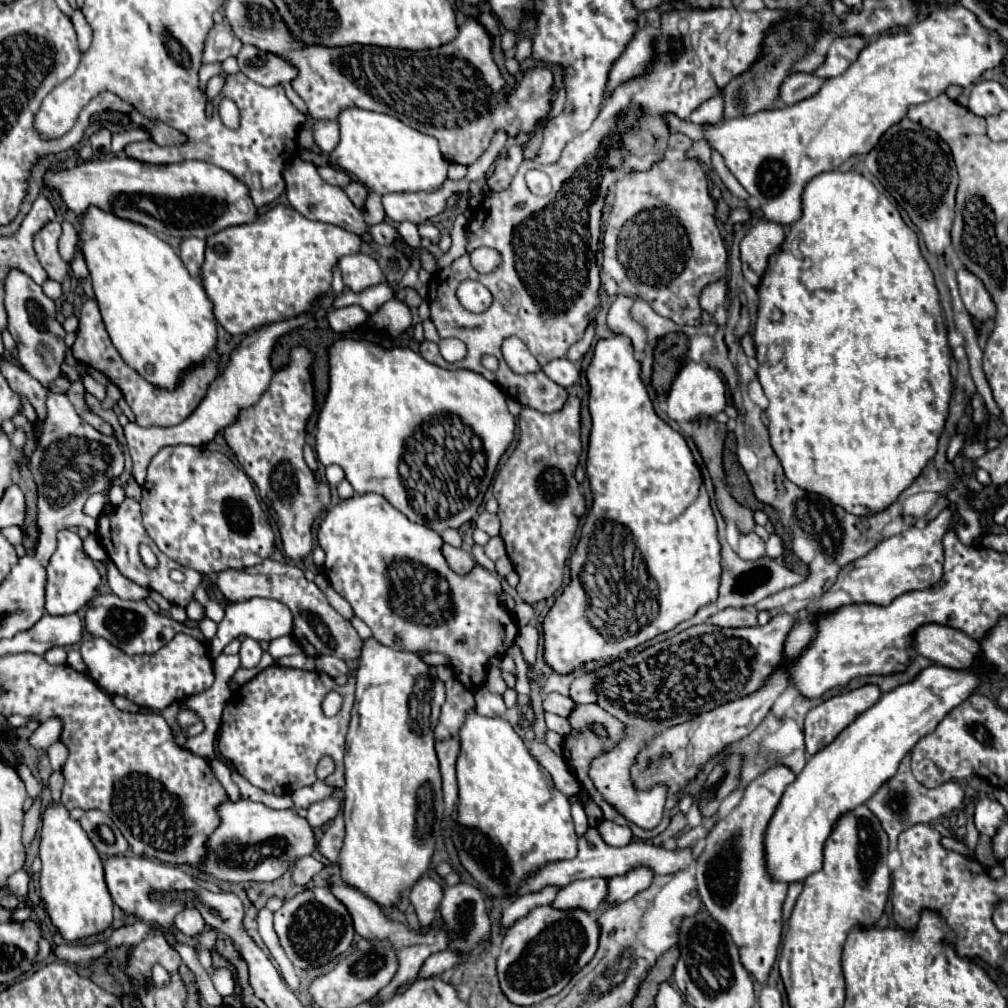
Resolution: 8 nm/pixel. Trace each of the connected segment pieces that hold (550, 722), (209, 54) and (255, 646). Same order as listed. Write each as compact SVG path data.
M545 713L545 723L547 723L547 729L551 729L563 737L571 731L571 725L567 725L567 719L553 715L553 713Z
M219 23L207 35L207 47L203 53L203 63L225 61L231 55L237 55L239 49L241 49L241 41L235 37L233 29L227 23Z
M245 639L241 643L241 651L239 651L239 657L241 657L241 667L243 669L253 669L259 665L261 661L261 655L263 655L263 649L259 647L259 643L255 639Z

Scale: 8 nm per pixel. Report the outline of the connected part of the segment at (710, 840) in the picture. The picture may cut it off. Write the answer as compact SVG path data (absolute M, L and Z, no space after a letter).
M777 765L757 777L743 795L743 801L717 825L705 839L705 849L695 861L695 879L699 897L709 915L731 935L739 947L739 959L747 973L765 983L777 959L783 926L782 907L787 883L775 883L767 877L763 837L785 787L795 781L791 769Z

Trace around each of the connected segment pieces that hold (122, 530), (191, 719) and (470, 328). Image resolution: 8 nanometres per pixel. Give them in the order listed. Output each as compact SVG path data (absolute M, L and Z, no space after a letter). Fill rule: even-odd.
M125 499L119 507L115 507L113 511L109 513L103 513L99 519L97 519L97 537L99 537L99 543L103 545L103 549L107 551L109 559L115 563L115 567L119 569L119 573L127 579L131 579L133 583L141 585L141 587L147 587L151 591L157 591L161 593L169 603L175 603L179 607L187 607L189 601L193 599L193 593L197 589L197 573L191 571L191 569L185 569L185 567L177 567L185 573L185 581L183 583L175 583L169 579L169 571L173 569L173 561L159 551L159 547L149 539L143 523L141 523L141 507L139 507L139 501L135 499ZM139 545L149 545L151 551L157 555L157 567L155 569L149 569L141 557L139 557Z
M181 705L181 711L179 711L179 725L181 725L181 729L187 729L189 725L193 725L197 721L199 721L199 715L195 711L191 711L191 709L187 709L185 705Z
M693 9L687 17L687 33L681 33L681 13L663 13L661 29L653 41L655 55L651 67L643 75L623 81L615 87L615 91L611 91L593 125L565 145L563 155L555 165L541 167L539 163L531 163L533 169L541 169L549 175L553 183L551 193L547 197L537 197L527 189L525 173L529 171L529 159L525 159L509 187L485 195L473 211L467 225L467 255L459 257L445 269L439 269L427 285L431 321L435 323L439 337L461 339L467 345L467 357L459 363L447 363L439 353L439 345L431 341L421 343L421 355L437 367L469 369L481 375L489 375L489 371L481 367L481 357L495 355L499 359L499 369L491 373L489 379L501 387L503 393L541 413L559 411L567 401L567 391L545 373L513 373L501 355L503 339L511 335L519 337L537 361L545 365L557 357L565 357L567 349L583 337L587 325L597 319L601 309L597 251L601 217L609 189L615 185L617 177L623 179L635 171L649 171L653 163L663 159L667 137L671 133L663 117L673 113L679 119L687 119L703 101L719 93L733 77L747 71L761 53L765 29L779 21L781 15L783 11L771 9ZM693 35L697 35L697 41L693 41ZM519 203L523 209L515 209ZM477 247L491 247L499 251L501 265L493 273L477 273L471 267L469 253ZM521 275L547 275L547 281L537 287L549 287L549 309L525 289ZM463 279L477 279L491 291L493 303L485 313L471 313L457 301L455 289Z

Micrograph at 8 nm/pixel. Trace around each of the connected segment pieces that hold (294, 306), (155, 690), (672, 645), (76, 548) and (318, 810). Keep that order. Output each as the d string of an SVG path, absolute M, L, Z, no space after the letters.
M275 205L253 223L233 225L207 237L201 281L213 303L219 325L231 335L307 315L315 303L331 293L333 269L339 257L361 251L361 237L343 227L309 221L293 207Z
M177 633L163 649L153 655L127 657L119 653L109 641L93 637L81 645L81 655L87 665L93 681L111 695L123 695L129 701L135 701L139 707L165 709L167 705L181 701L183 697L197 695L213 685L213 661L209 657L207 645L195 641L187 633Z
M779 613L765 627L721 629L711 623L693 625L645 651L617 659L617 667L605 665L577 677L571 683L569 697L575 703L599 705L625 725L625 737L611 751L593 757L589 765L589 779L603 799L637 827L655 829L663 817L667 785L657 783L647 791L633 787L631 767L637 753L669 727L759 691L767 677L785 663L783 645L793 623L795 613Z
M63 529L57 533L57 549L47 565L47 601L45 609L49 615L69 615L85 607L95 595L101 583L101 575L93 561L85 555L83 543L77 533Z
M335 789L333 797L329 797L327 801L317 801L307 809L307 821L311 823L311 827L321 827L333 821L341 803L343 803L343 791Z

